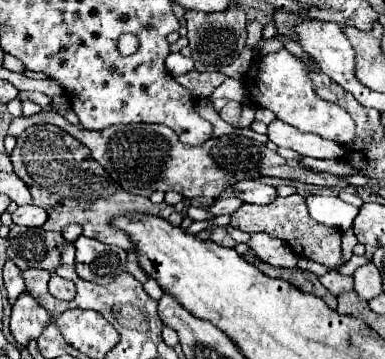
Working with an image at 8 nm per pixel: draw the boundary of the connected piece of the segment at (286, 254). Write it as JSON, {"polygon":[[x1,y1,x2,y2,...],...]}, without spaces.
{"polygon":[[255,232,255,234,251,234,247,246,251,250,255,250,255,254,261,260,265,260,273,266,285,266,285,268,297,266,297,256,279,238,273,238,273,236,263,234,263,232]]}

